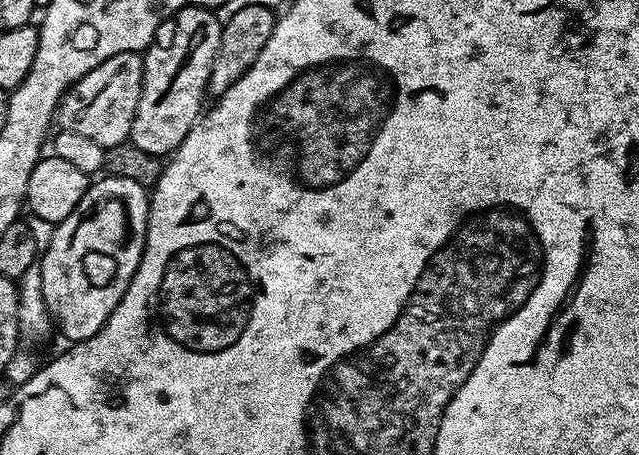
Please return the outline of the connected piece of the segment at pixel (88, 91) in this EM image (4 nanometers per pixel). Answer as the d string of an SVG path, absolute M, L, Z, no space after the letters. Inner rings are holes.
M138 50L133 52L121 52L117 56L109 56L93 72L89 72L81 80L63 95L57 111L57 126L59 130L77 132L80 136L86 136L88 140L94 140L105 148L116 146L128 141L133 128L133 120L137 112L137 104L141 100L141 88L143 87L143 54Z

